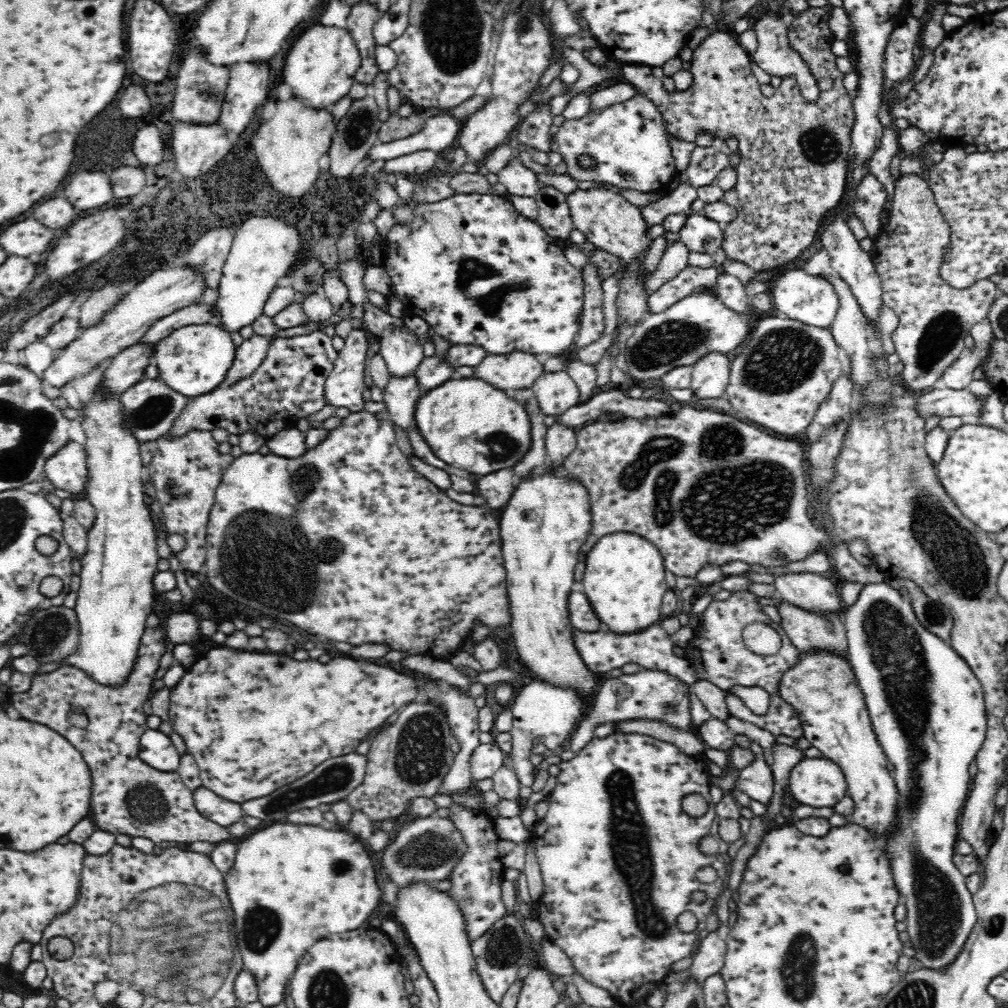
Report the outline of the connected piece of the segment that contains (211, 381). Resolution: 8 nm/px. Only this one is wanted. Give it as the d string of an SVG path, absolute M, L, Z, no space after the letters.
M214 324L184 326L158 341L156 365L158 378L185 397L198 397L212 392L226 380L236 358L237 346L226 328Z

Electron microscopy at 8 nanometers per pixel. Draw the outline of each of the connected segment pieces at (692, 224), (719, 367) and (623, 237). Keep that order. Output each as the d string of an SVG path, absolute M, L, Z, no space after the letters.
M698 214L688 215L685 225L678 232L680 242L689 251L714 254L721 249L723 231L717 222Z
M708 354L700 358L692 366L692 379L689 389L694 393L695 402L688 402L685 405L705 407L706 400L718 400L726 393L729 386L728 359L726 354Z
M589 187L588 190L578 189L566 197L574 228L581 230L588 238L588 242L597 249L619 256L624 262L619 270L651 245L646 238L649 226L646 226L640 208L630 204L619 192Z

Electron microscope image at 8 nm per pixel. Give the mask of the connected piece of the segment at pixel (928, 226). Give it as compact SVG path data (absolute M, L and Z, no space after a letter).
M901 175L895 182L893 209L888 222L883 223L872 240L870 253L882 283L882 299L898 316L898 326L891 334L891 339L896 348L895 356L905 366L899 378L905 387L919 393L938 387L946 368L952 369L963 354L964 340L971 334L972 326L987 318L994 300L1000 294L999 288L989 279L980 279L966 288L954 288L942 277L940 266L951 246L950 223L946 221L944 213L936 204L932 189L922 177Z

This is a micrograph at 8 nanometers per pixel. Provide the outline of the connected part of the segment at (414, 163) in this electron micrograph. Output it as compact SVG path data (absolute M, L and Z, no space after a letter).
M422 150L386 161L386 166L382 170L382 176L390 173L404 173L420 176L440 165L441 160L436 151Z

